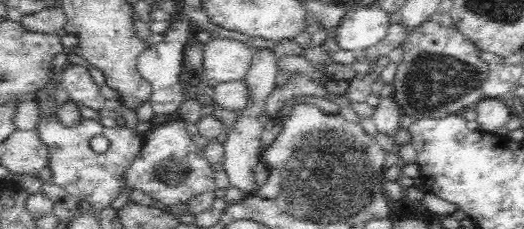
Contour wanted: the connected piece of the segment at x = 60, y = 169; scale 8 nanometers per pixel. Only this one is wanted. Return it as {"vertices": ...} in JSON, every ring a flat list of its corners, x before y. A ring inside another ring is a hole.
{"vertices":[[40,114,38,120,35,130,48,149,48,166,53,184,77,199,84,199,87,205,99,206,101,210,107,208,114,198,119,197,122,188,127,189,124,175,139,149,121,149,121,127,116,125,115,129,105,129,101,122,92,119,81,120,76,126,69,127,63,125,55,115,45,114],[96,135,109,137,109,143,113,143,113,151,94,152,89,146,89,140]]}

